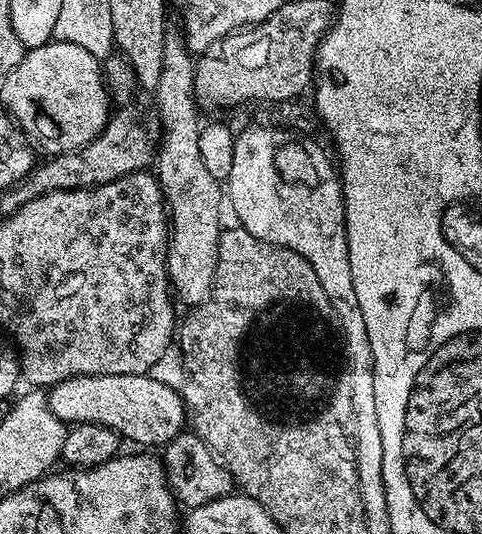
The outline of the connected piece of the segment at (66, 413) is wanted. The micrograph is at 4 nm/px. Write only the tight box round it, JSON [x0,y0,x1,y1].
[46,374,185,446]

